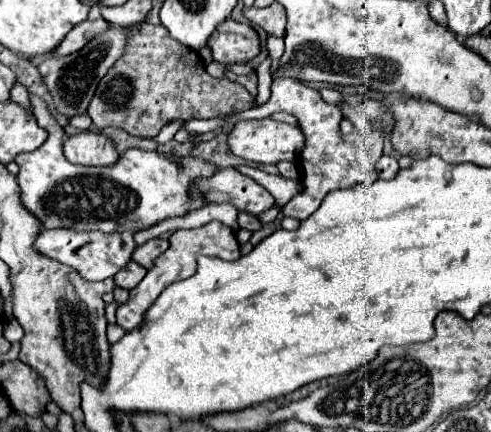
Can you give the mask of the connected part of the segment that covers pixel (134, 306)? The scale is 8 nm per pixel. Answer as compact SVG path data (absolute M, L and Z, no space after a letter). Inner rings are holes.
M211 221L211 223L207 223L203 227L197 227L197 229L179 229L179 231L175 231L169 237L169 249L155 259L153 269L149 269L147 275L141 279L141 283L135 285L135 289L129 291L127 303L117 309L117 325L123 327L127 333L137 329L143 321L145 311L155 303L155 299L161 295L161 291L167 285L171 285L175 281L181 281L181 279L187 279L195 273L195 263L197 263L199 255L219 257L219 259L225 259L225 261L239 259L241 253L239 253L239 243L237 243L235 231L227 225L223 225L221 221Z

